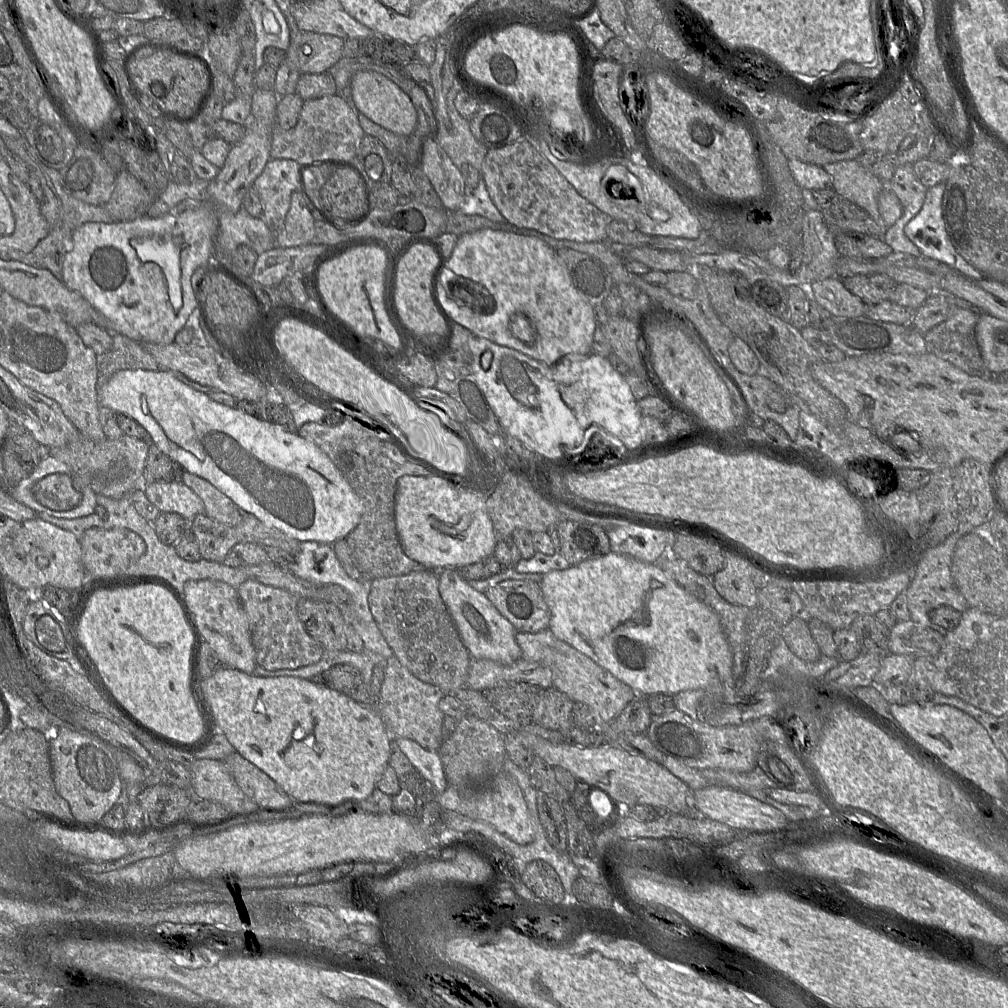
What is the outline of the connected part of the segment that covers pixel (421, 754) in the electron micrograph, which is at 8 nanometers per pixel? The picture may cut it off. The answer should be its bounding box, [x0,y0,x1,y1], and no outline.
[395,738,448,794]

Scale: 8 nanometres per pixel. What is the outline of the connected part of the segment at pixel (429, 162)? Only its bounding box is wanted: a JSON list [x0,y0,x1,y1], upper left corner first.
[419,139,465,211]

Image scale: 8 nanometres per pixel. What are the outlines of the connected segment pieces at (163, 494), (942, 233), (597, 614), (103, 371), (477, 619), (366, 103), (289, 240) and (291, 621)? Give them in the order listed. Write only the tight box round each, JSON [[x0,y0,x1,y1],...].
[[142,482,204,521],[904,182,985,280],[542,552,734,695],[97,333,159,388],[437,569,522,665],[351,70,420,136],[274,191,315,248],[237,579,325,671]]

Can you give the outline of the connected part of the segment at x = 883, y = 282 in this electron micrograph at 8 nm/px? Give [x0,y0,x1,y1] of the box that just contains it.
[842,273,896,306]

